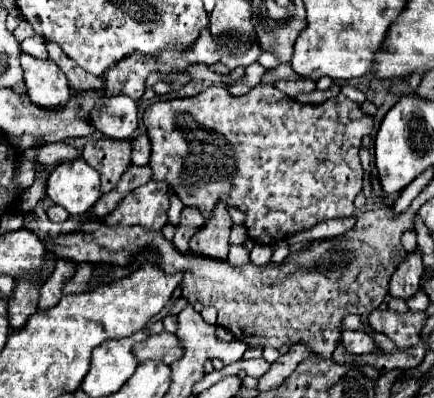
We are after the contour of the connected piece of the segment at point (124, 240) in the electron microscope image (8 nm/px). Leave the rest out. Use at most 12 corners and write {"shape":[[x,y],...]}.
{"shape":[[415,204],[363,212],[281,264],[181,254],[145,226],[43,238],[127,266],[153,246],[183,296],[261,348],[329,358],[383,302]]}

